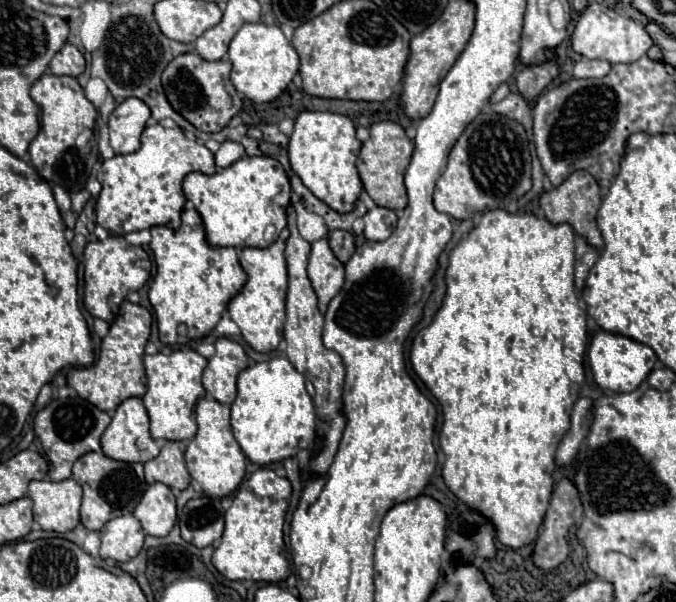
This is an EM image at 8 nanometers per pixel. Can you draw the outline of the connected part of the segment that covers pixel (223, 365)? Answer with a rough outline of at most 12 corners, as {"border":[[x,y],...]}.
{"border":[[216,340],[202,376],[222,404],[236,398],[236,376],[248,366],[244,348]]}

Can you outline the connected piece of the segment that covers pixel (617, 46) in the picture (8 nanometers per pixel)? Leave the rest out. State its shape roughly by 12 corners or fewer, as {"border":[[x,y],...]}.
{"border":[[606,4],[580,14],[572,48],[632,64],[652,44],[644,24]]}

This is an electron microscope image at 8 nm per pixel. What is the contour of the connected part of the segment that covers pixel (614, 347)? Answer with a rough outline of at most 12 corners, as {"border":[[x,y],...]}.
{"border":[[598,330],[588,348],[602,390],[630,392],[656,354],[632,338]]}

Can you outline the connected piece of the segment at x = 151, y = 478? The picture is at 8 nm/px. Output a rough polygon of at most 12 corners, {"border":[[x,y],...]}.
{"border":[[164,442],[144,464],[148,484],[186,490],[186,442]]}

